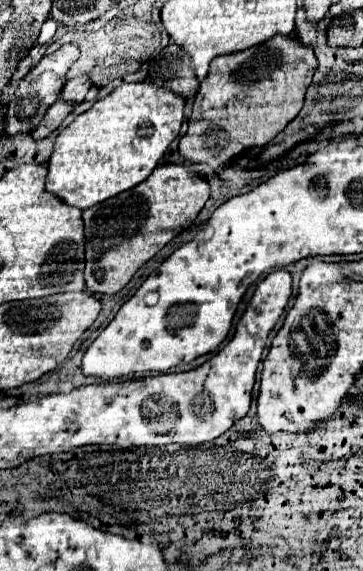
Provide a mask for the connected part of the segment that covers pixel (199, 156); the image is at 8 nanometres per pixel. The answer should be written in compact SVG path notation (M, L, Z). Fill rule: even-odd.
M282 35L242 53L214 59L192 103L188 133L178 145L180 155L190 163L206 163L218 169L228 165L244 149L266 145L302 109L304 93L312 83L316 67L318 61L310 45L300 45L298 39ZM250 133L258 135L252 137Z

